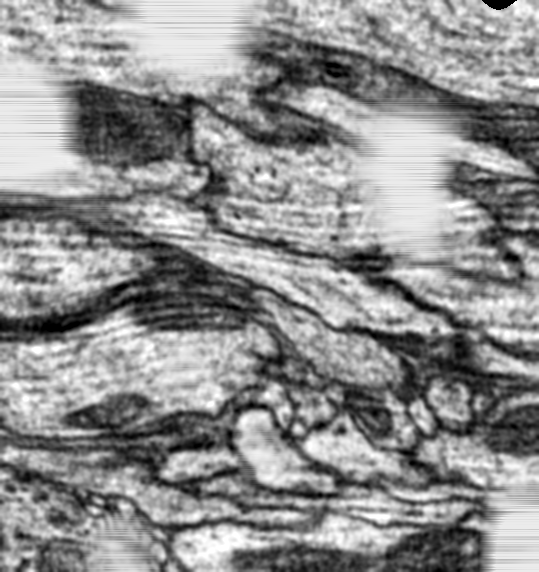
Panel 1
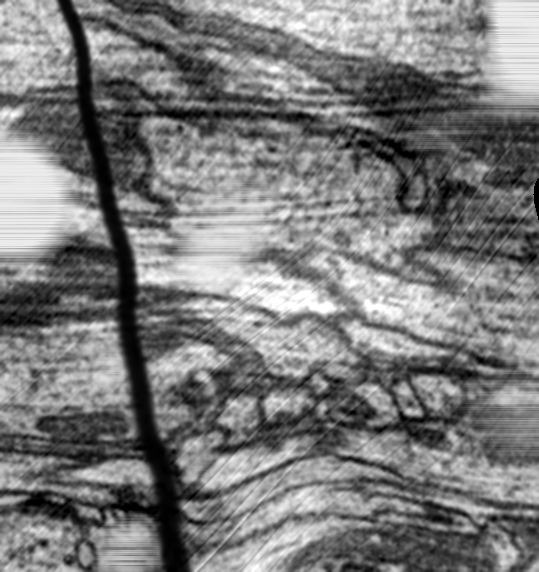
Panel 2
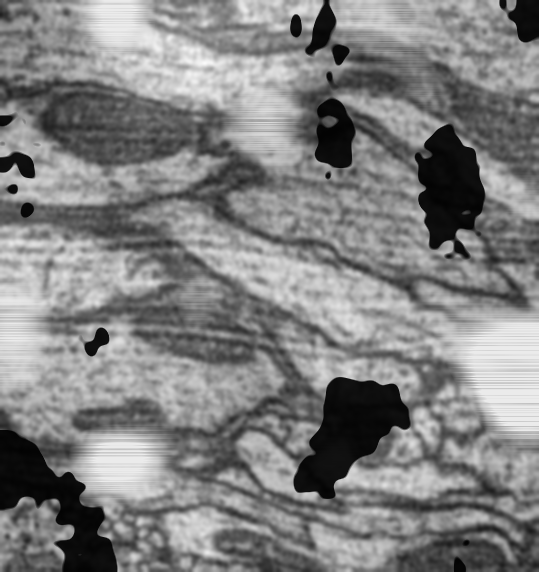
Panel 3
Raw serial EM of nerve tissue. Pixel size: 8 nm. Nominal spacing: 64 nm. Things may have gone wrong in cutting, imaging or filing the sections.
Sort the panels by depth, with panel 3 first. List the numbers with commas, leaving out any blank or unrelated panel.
3, 1, 2

